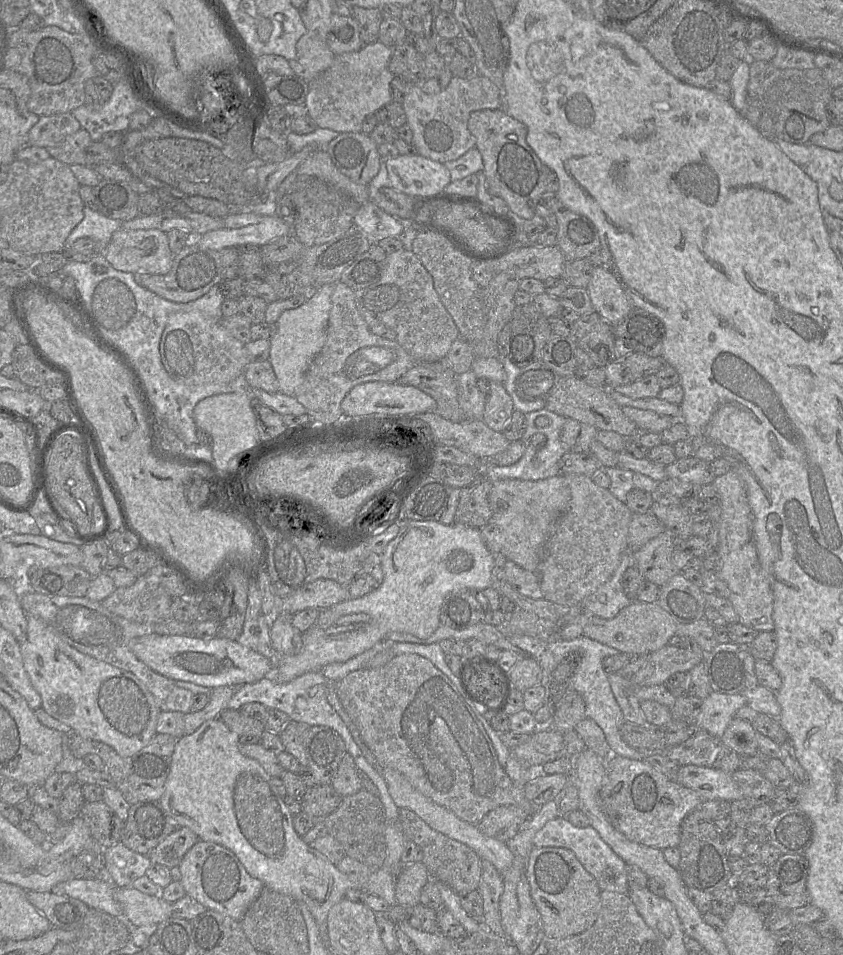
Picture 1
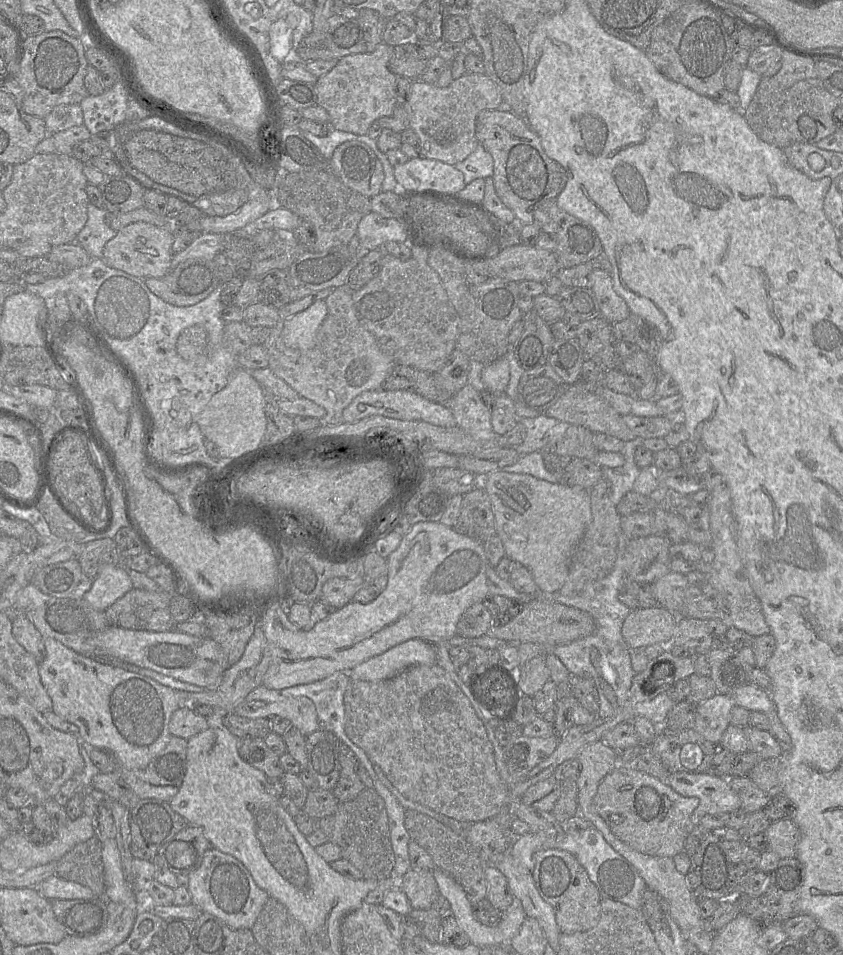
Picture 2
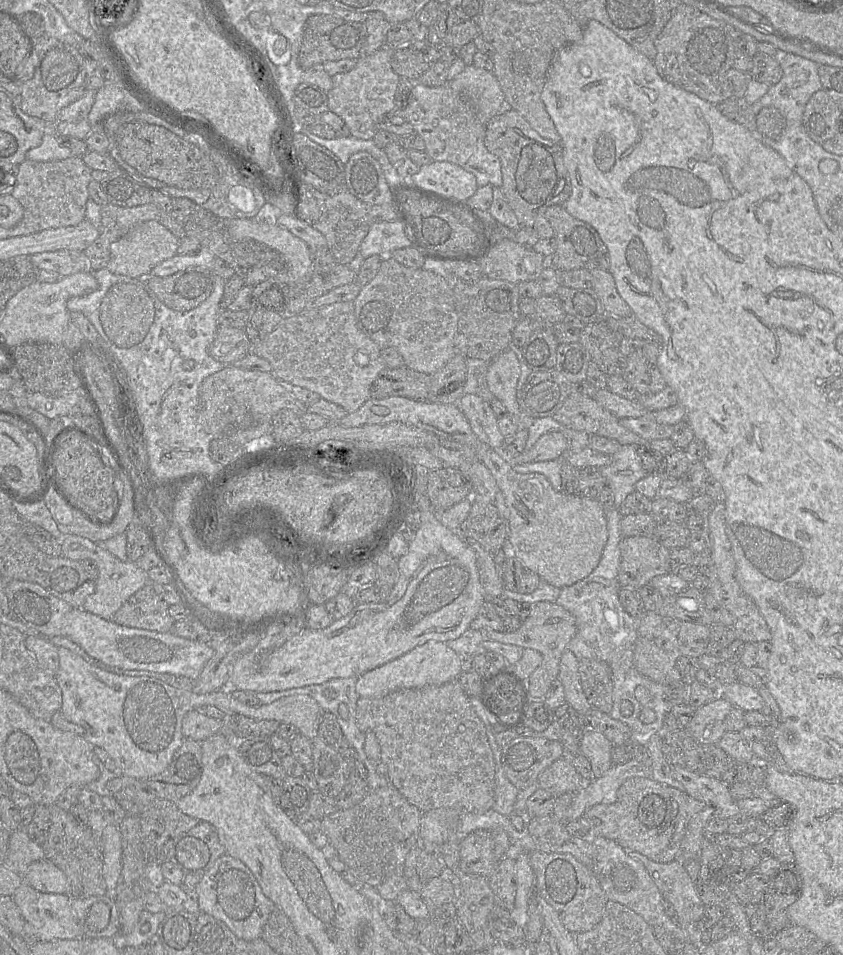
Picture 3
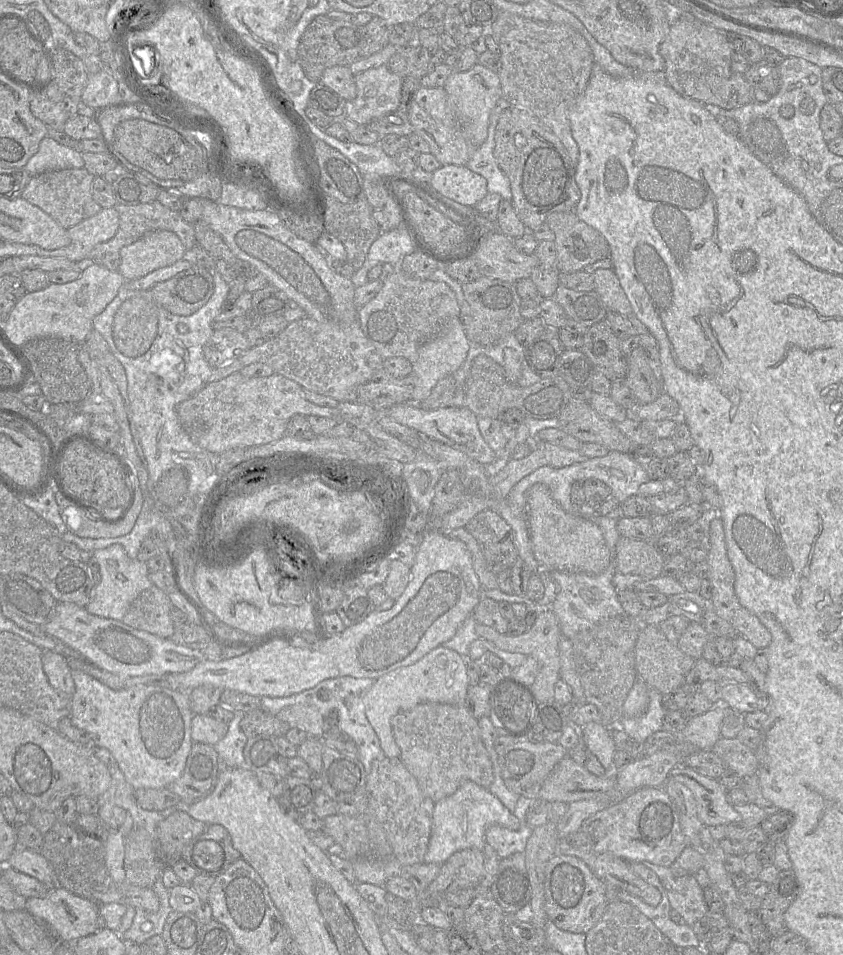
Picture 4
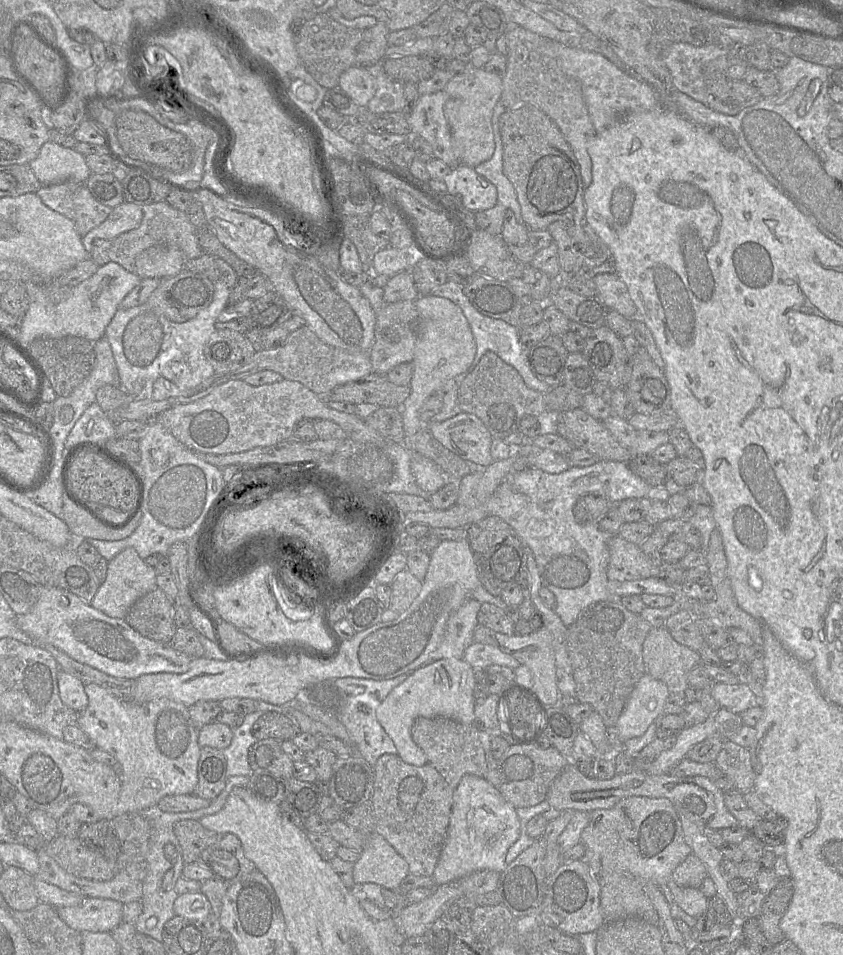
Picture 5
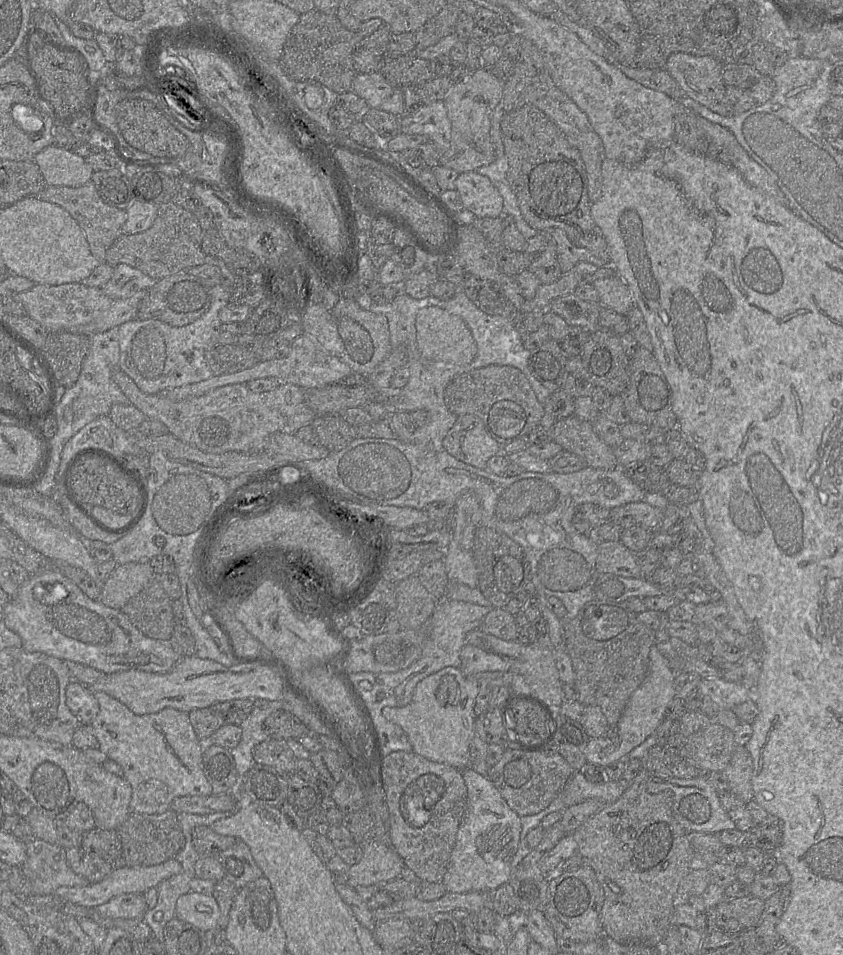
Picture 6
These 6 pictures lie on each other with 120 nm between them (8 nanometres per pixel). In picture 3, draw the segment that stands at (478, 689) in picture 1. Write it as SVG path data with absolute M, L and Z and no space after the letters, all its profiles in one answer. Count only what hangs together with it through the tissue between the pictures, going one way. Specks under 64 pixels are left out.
M496 673L484 679L482 698L487 711L492 711L508 726L517 725L525 717L525 693L515 677Z

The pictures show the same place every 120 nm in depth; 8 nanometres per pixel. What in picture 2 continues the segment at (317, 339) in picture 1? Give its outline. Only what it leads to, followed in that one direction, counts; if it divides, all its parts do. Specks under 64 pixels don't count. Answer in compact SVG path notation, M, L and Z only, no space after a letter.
M325 299L315 300L305 310L283 320L282 341L290 348L300 350L311 348L326 314Z

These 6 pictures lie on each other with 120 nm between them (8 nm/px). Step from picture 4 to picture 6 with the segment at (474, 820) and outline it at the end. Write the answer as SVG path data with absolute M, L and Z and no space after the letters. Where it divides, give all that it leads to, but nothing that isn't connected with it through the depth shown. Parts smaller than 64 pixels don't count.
M473 768L461 771L467 787L466 809L442 883L446 887L447 892L465 893L481 891L492 893L499 886L508 883L511 877L511 861L518 850L522 830L520 816L508 806L489 777L480 775Z

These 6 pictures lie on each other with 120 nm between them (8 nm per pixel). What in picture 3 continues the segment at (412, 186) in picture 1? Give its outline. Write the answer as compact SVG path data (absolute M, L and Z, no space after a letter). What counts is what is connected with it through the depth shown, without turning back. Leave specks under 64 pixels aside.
M433 161L430 164L420 166L418 173L412 176L413 181L418 186L444 195L458 202L467 203L478 189L475 176L466 171L463 167L446 161Z

